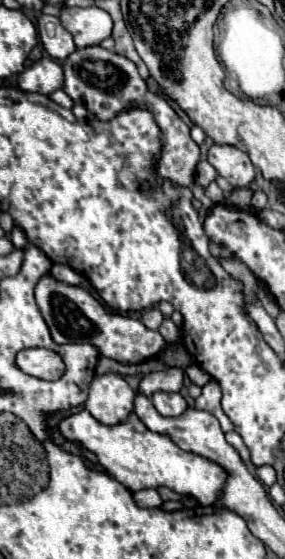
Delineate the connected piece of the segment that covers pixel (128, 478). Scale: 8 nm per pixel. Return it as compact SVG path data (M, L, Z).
M82 410L78 414L68 416L66 420L60 422L60 432L66 440L78 442L84 448L92 450L102 468L114 476L120 484L130 488L132 492L144 490L144 488L158 488L158 486L168 486L170 490L178 492L180 496L190 496L198 500L202 506L212 506L218 502L222 488L226 486L226 476L228 472L220 466L214 464L212 460L206 460L204 456L186 452L178 448L168 436L150 432L136 414L130 414L128 422L118 424L118 426L104 426L98 420L90 416L90 412Z

